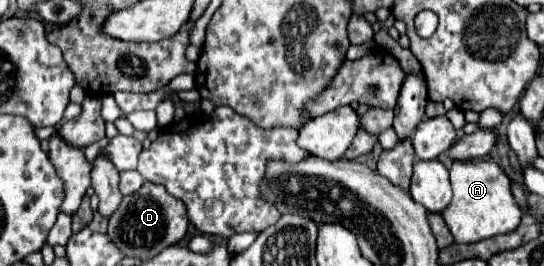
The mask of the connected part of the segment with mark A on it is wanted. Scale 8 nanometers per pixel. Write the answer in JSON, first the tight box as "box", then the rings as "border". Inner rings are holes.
{"box":[442,161,522,243],"border":[[[454,161],[450,167],[450,183],[452,183],[452,201],[450,205],[442,211],[442,217],[454,237],[454,243],[474,243],[482,241],[500,233],[510,233],[520,225],[522,209],[512,195],[512,181],[510,177],[494,163],[494,161],[476,161],[476,163],[466,163],[466,161]]]}

